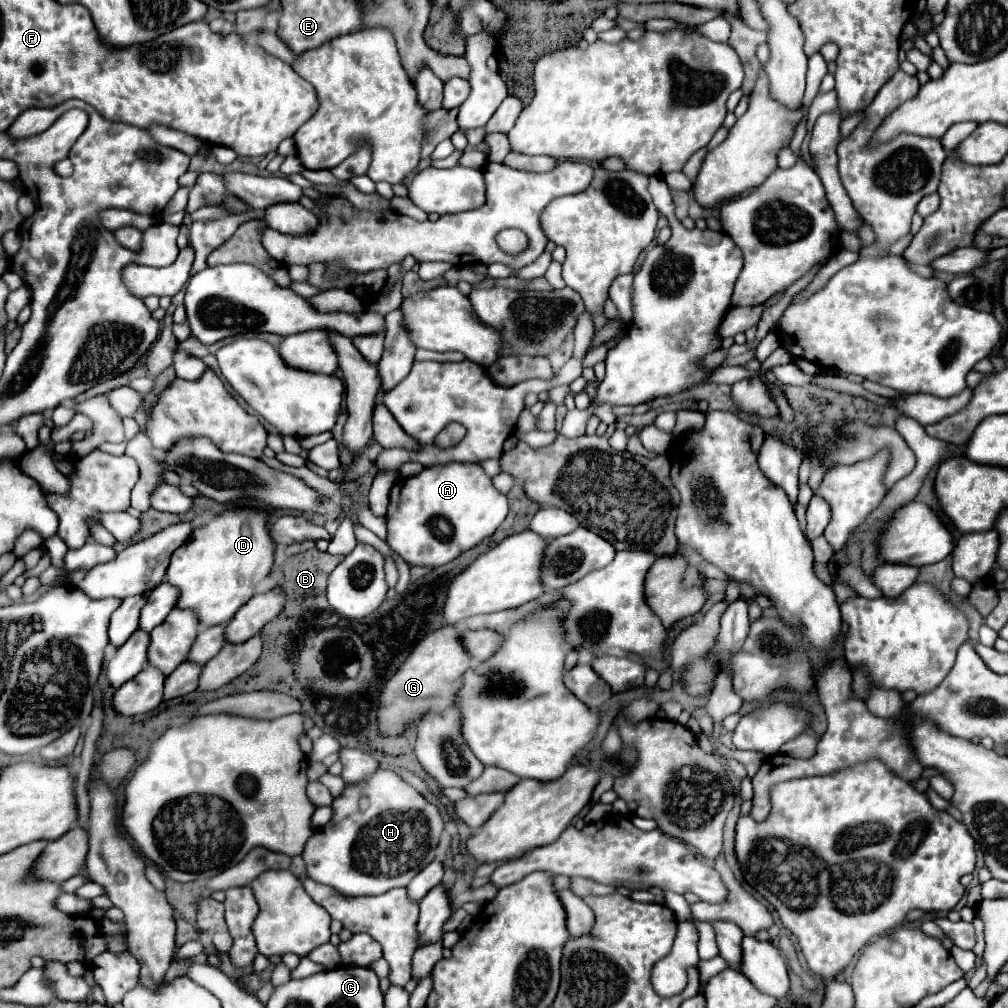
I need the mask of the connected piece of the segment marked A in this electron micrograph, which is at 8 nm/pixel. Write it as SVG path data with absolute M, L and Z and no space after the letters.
M444 463L426 467L422 473L400 479L390 491L390 503L386 511L386 527L388 537L386 543L394 553L398 553L408 565L422 567L440 567L450 563L460 553L472 549L482 539L490 537L498 525L506 519L508 501L506 497L494 489L492 479L484 473L480 463Z

